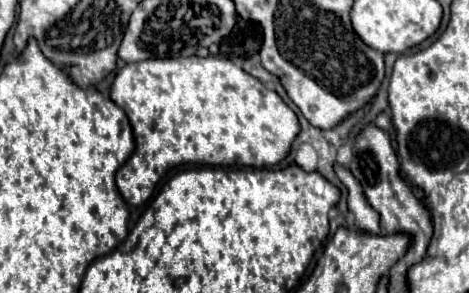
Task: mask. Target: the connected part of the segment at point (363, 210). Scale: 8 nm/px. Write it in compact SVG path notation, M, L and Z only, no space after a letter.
M336 165L336 175L348 189L348 207L352 209L352 213L356 217L356 227L364 229L368 233L380 233L380 215L368 205L362 189L360 189L360 183L352 177L352 173L348 169L338 167L338 165Z

